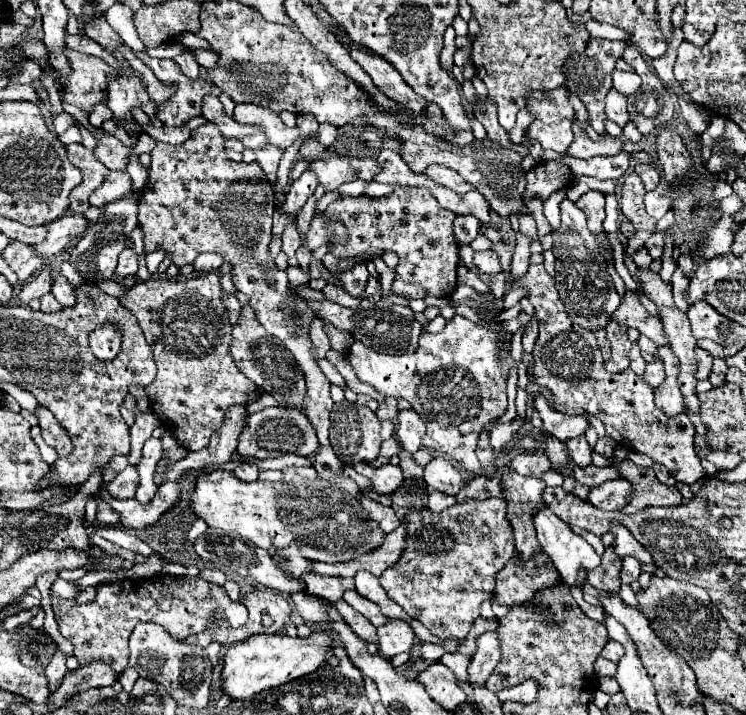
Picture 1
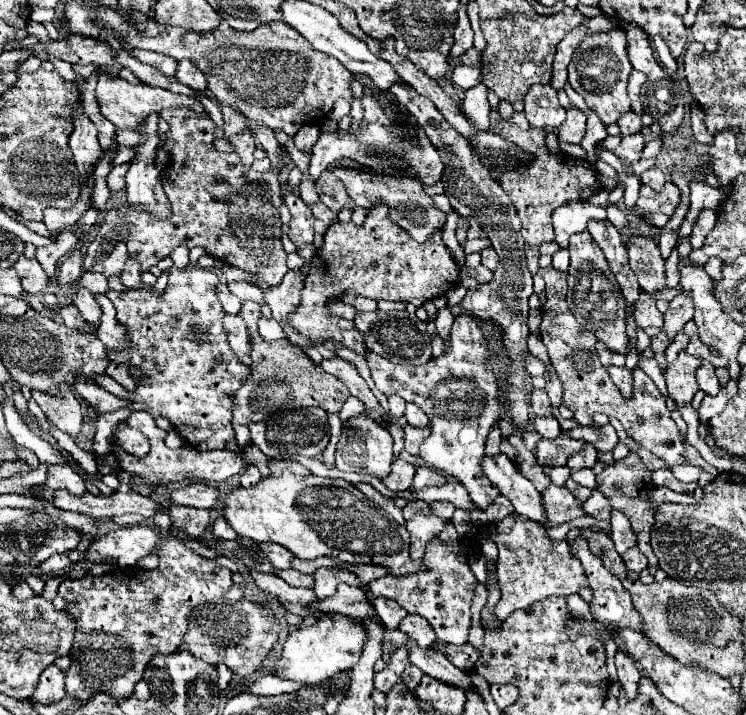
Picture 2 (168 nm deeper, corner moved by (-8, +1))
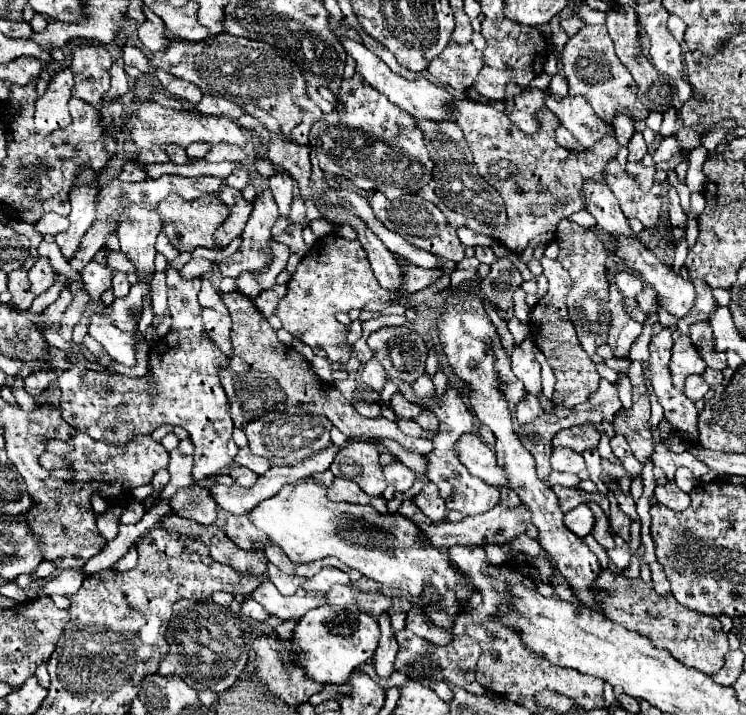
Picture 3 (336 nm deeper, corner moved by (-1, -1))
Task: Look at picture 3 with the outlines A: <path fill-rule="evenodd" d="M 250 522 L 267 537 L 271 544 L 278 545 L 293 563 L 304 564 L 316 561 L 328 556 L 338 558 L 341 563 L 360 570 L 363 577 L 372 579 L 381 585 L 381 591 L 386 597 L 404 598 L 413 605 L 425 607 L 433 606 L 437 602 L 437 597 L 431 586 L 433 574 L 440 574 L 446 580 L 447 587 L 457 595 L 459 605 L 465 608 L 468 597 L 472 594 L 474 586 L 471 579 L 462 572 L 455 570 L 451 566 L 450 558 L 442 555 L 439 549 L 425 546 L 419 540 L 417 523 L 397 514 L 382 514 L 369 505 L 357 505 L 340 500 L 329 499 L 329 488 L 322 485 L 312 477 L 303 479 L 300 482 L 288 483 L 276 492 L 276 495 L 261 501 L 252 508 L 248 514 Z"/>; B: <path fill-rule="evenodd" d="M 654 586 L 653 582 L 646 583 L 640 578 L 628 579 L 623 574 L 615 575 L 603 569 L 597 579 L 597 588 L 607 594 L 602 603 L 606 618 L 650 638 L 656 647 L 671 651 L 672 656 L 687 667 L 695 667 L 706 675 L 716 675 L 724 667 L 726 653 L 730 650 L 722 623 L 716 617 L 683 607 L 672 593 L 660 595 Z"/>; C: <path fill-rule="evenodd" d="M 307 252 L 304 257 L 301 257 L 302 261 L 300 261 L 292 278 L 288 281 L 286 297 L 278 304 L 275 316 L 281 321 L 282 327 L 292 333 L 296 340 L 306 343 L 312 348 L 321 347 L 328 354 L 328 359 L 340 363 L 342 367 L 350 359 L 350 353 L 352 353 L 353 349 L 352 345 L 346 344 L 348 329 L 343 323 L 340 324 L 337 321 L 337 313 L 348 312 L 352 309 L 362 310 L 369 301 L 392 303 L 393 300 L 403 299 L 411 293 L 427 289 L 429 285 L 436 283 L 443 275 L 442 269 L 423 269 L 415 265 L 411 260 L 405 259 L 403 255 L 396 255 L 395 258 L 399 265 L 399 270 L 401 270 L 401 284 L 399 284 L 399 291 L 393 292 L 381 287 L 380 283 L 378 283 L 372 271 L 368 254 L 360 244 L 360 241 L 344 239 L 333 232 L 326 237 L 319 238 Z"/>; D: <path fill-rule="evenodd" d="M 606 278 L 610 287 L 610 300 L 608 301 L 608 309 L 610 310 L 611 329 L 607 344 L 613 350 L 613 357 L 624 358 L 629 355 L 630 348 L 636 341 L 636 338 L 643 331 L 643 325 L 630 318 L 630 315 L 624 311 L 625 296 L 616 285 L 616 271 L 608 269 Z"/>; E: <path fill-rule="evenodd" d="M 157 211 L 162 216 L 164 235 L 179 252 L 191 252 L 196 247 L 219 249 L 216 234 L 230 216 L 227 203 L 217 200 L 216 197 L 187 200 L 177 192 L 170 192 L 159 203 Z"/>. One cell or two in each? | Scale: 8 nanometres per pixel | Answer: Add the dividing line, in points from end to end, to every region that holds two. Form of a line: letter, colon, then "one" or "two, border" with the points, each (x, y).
A: one
B: one
C: one
D: one
E: one

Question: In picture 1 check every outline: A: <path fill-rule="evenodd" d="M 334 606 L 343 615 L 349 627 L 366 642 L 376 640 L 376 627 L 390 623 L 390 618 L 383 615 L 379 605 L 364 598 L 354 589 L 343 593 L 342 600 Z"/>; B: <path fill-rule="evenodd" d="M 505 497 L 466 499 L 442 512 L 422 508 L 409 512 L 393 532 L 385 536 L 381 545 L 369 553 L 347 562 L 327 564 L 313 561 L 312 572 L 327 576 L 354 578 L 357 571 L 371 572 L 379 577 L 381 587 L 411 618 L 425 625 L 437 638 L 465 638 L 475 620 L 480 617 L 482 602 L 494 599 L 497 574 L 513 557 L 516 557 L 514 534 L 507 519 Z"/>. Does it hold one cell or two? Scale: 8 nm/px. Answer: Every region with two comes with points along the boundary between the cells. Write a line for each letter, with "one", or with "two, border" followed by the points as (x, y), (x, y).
A: two, border (342, 599), (362, 614), (375, 627)
B: two, border (402, 522), (405, 527), (403, 548), (398, 558), (379, 577)

